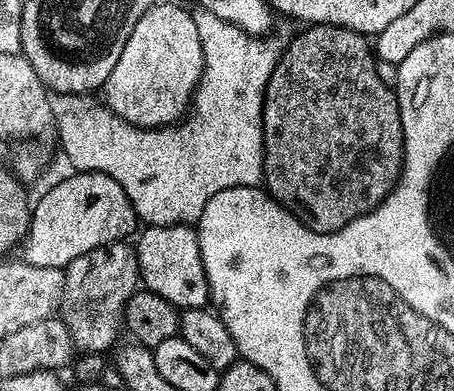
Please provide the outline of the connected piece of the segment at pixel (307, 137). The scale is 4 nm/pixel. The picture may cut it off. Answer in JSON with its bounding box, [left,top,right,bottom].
[263,23,404,234]

